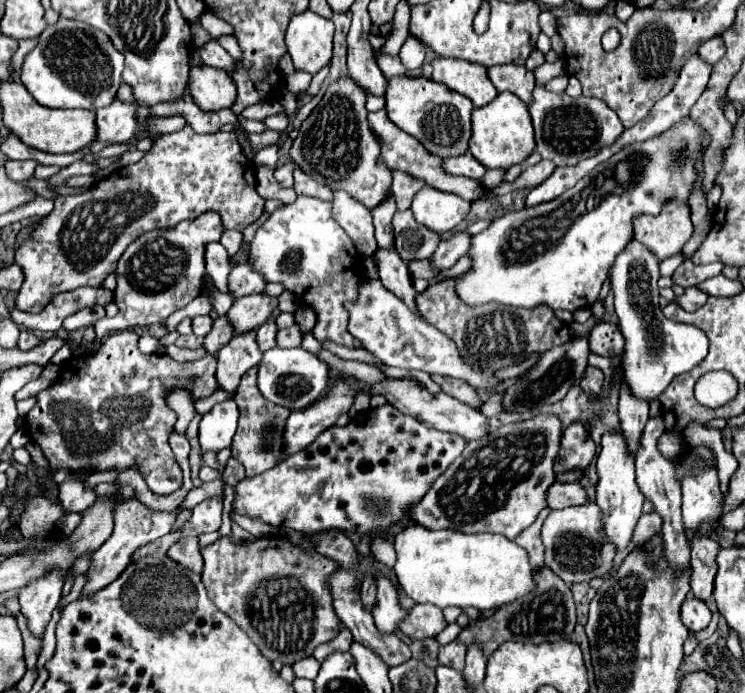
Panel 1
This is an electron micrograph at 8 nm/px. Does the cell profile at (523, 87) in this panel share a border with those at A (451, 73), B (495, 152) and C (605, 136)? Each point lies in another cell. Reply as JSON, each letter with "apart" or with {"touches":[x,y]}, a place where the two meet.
{"A":{"touches":[491,80]},"B":{"touches":[516,96]},"C":{"touches":[532,95]}}

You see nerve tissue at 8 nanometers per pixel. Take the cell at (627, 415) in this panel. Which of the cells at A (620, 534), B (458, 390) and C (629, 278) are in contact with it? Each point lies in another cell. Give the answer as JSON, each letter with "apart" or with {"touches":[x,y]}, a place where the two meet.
{"A":{"touches":[626,443]},"B":"apart","C":{"touches":[633,395]}}

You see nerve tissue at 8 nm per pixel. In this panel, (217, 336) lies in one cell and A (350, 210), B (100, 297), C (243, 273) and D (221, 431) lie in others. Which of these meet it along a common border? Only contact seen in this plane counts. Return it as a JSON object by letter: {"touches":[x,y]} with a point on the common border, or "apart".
{"A":"apart","B":"apart","C":"apart","D":"apart"}

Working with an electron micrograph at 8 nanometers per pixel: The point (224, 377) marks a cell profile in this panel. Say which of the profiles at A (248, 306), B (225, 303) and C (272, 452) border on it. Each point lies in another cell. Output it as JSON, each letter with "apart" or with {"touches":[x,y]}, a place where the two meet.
{"A":{"touches":[244,332]},"B":"apart","C":{"touches":[243,374]}}

